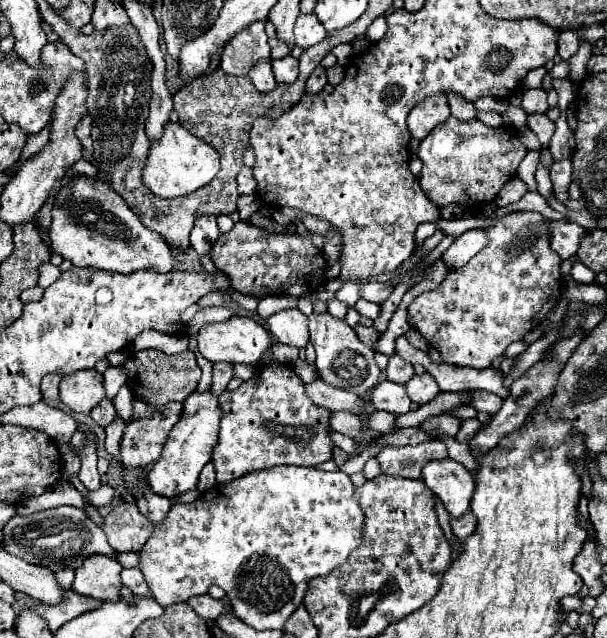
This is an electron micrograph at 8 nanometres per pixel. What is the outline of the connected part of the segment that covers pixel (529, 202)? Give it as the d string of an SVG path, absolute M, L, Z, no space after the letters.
M528 191L518 202L504 208L498 208L495 211L495 218L511 211L536 211L550 220L568 221L566 216L552 209L538 191Z

